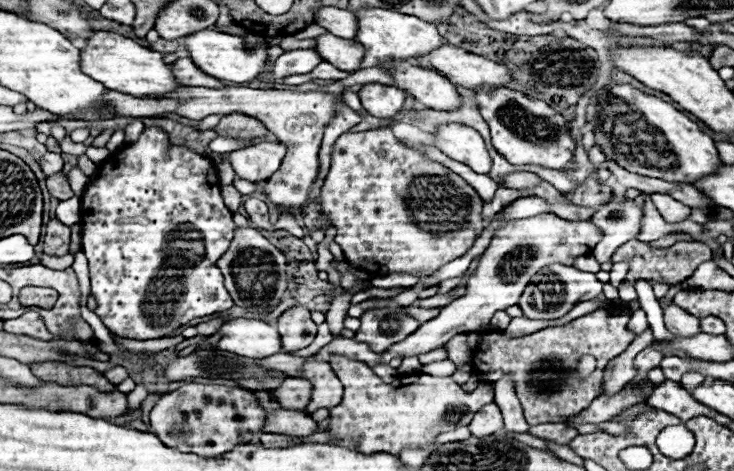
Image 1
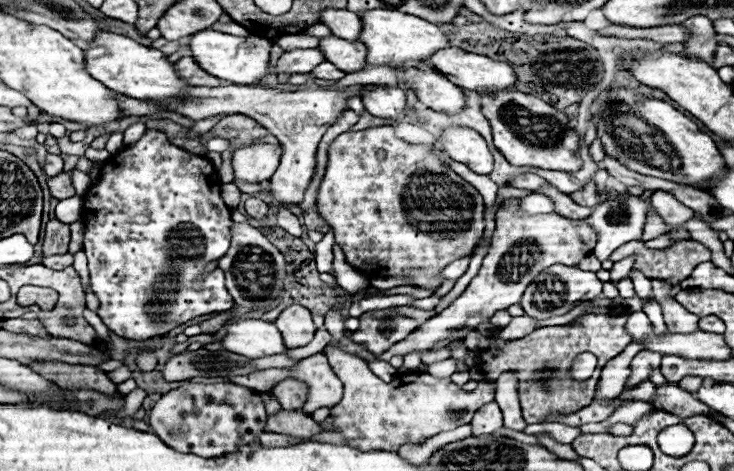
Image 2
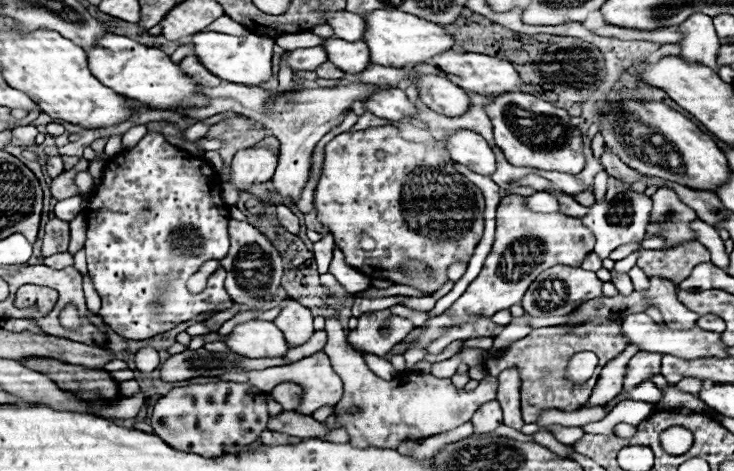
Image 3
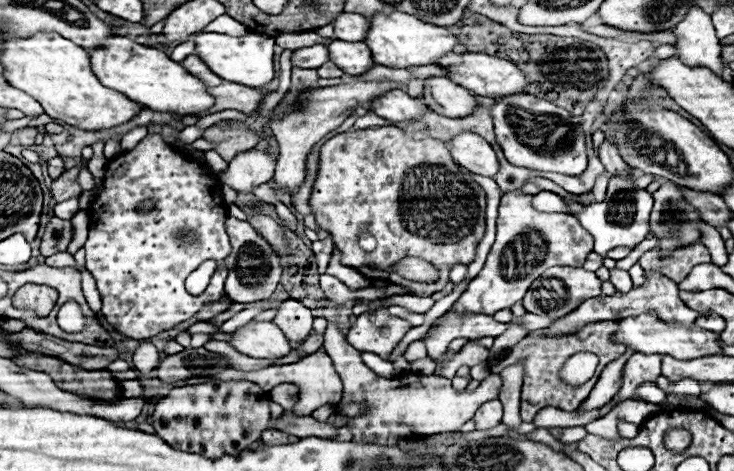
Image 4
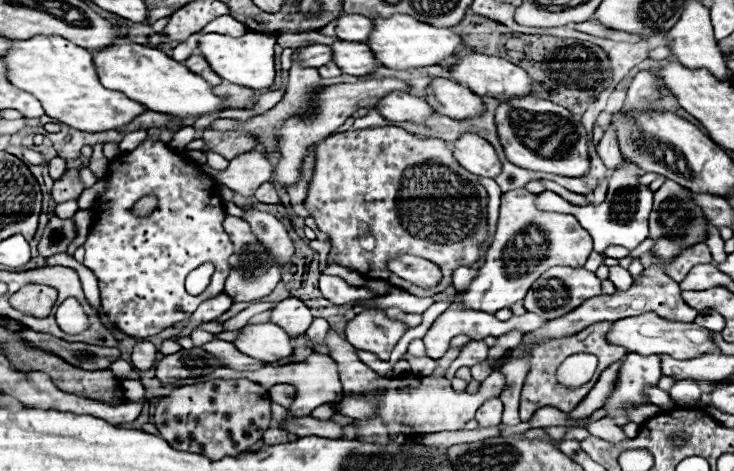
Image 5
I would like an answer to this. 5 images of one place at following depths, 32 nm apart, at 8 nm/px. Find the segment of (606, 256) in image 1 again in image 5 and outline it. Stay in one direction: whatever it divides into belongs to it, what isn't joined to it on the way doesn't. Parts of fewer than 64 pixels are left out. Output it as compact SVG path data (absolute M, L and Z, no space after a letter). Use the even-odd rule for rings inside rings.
M624 162L624 168L614 170L610 174L610 186L608 186L606 200L598 206L594 206L594 204L572 206L564 198L560 198L558 194L554 194L550 190L538 194L536 206L540 210L548 210L548 212L552 210L552 212L574 214L578 218L578 222L594 238L594 250L598 254L604 254L604 250L608 246L626 246L632 252L642 240L648 238L648 216L652 212L652 192L648 190L648 186L642 186L642 188L638 186L638 174L642 174L642 170L636 168L636 164Z

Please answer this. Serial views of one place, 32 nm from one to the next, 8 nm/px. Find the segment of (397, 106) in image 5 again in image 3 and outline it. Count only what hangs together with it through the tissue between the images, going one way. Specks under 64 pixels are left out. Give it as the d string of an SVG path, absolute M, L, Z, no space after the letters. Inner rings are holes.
M386 88L386 90L378 90L374 94L370 94L364 100L364 106L368 112L372 112L378 118L386 118L386 120L402 120L408 114L416 114L418 108L416 104L408 102L408 96L404 94L404 90L400 88Z

